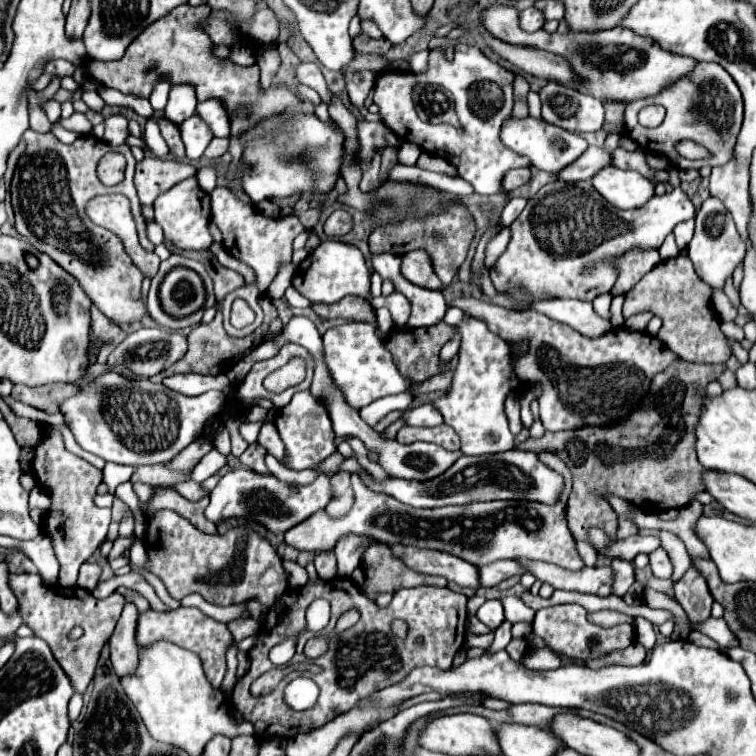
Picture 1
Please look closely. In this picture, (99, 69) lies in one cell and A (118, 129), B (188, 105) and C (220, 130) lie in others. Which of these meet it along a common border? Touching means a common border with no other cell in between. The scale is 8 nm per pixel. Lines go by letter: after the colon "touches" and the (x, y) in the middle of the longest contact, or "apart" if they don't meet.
A: apart
B: touches (194, 89)
C: touches (225, 108)

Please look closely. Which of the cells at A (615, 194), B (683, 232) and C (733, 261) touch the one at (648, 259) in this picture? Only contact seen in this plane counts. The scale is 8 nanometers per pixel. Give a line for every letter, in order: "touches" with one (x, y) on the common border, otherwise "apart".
A: apart
B: apart
C: apart

